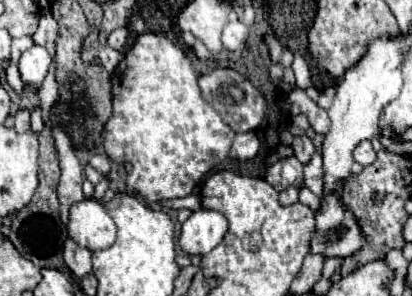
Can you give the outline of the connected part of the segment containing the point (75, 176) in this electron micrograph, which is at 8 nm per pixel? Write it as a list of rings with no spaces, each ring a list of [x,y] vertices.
[[[60,126],[54,128],[54,140],[56,140],[56,150],[60,154],[60,184],[58,184],[58,198],[60,198],[60,214],[62,222],[68,222],[68,210],[74,202],[82,202],[82,182],[84,182],[84,170],[82,164],[78,162],[72,144],[64,130]]]

